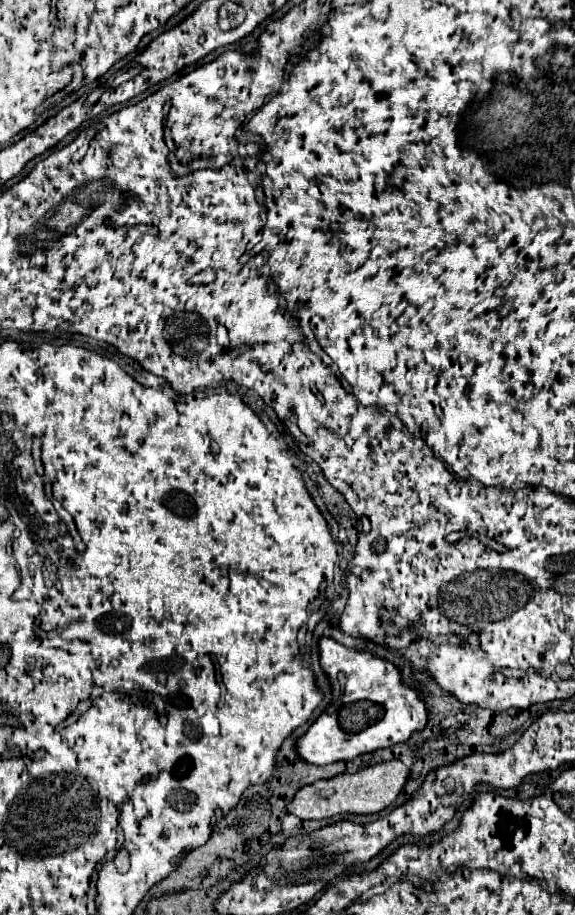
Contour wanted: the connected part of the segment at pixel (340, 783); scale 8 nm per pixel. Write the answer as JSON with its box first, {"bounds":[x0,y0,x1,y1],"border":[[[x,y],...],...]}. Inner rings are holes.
{"bounds":[287,760,409,820],"border":[[[389,760],[383,764],[375,764],[375,766],[367,766],[361,768],[353,774],[345,772],[345,774],[337,774],[333,778],[327,780],[319,780],[313,782],[311,786],[303,786],[299,790],[299,794],[295,794],[295,798],[287,804],[287,812],[307,820],[307,818],[331,818],[335,814],[373,814],[373,812],[381,812],[383,808],[387,808],[391,802],[395,802],[395,798],[399,796],[405,780],[407,780],[409,768],[401,762],[401,760]],[[319,790],[331,790],[329,798],[319,798]]]}

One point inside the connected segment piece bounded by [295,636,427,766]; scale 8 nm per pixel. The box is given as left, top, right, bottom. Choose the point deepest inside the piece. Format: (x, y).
(372, 709)

